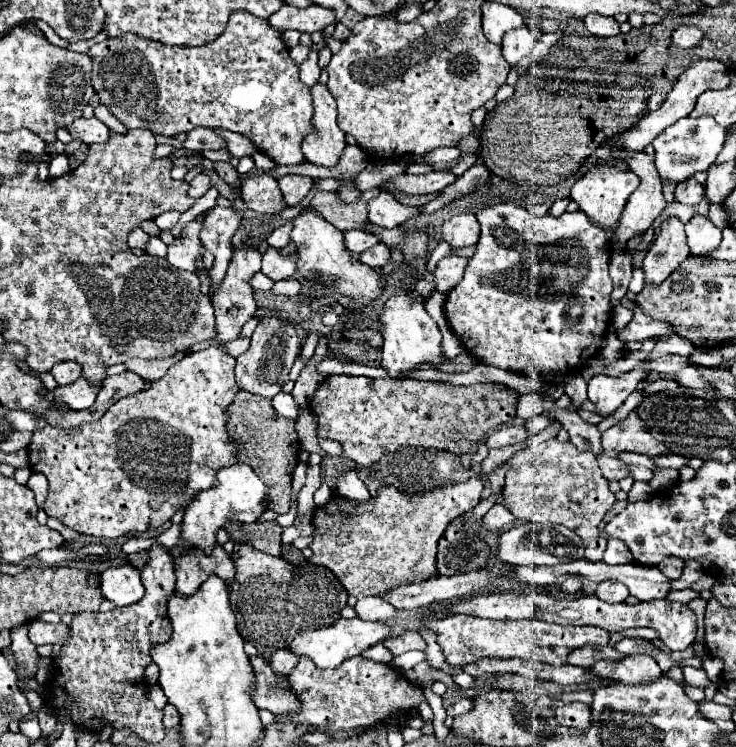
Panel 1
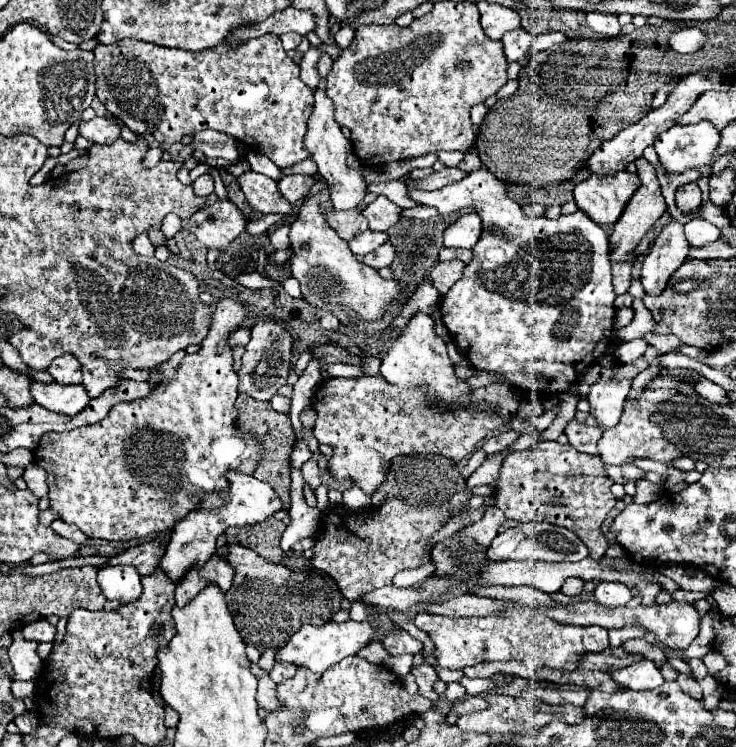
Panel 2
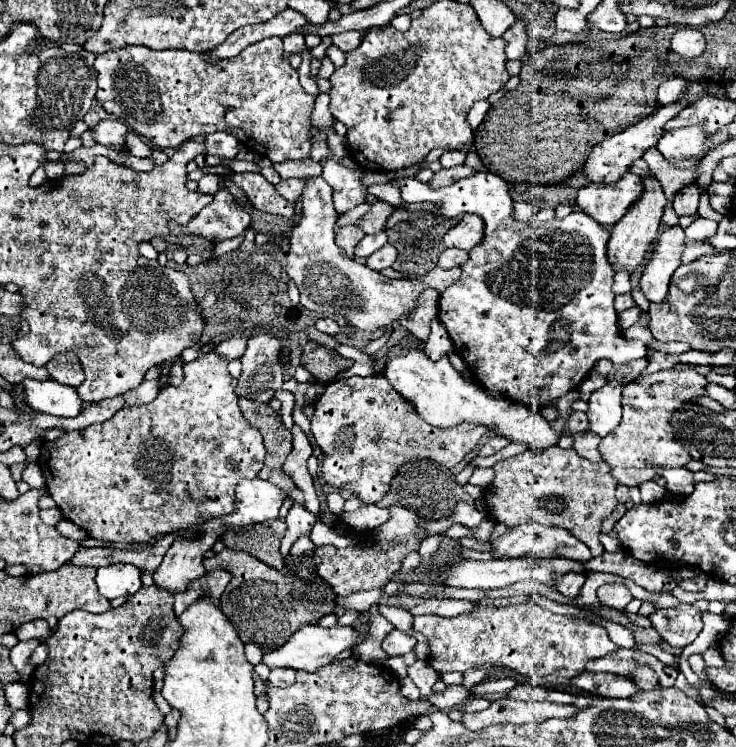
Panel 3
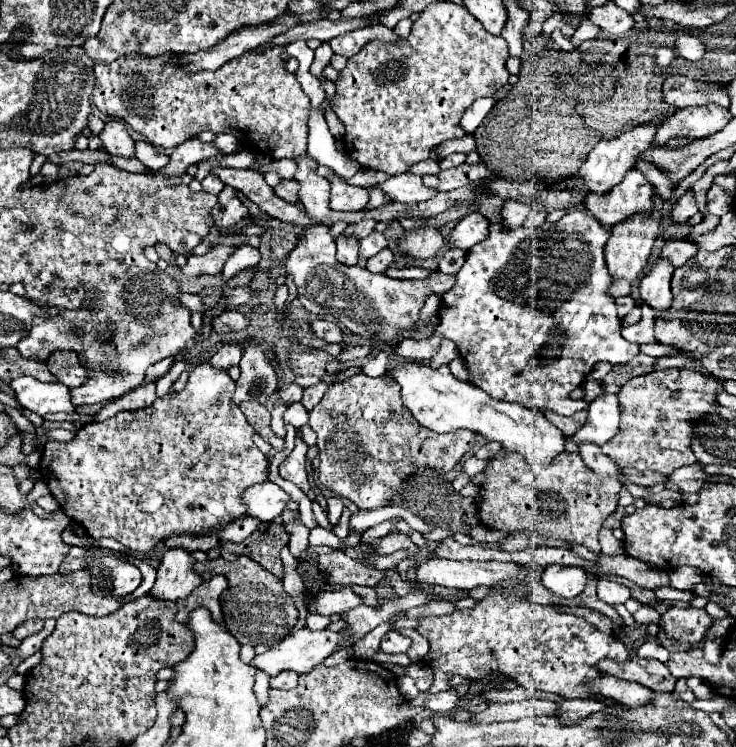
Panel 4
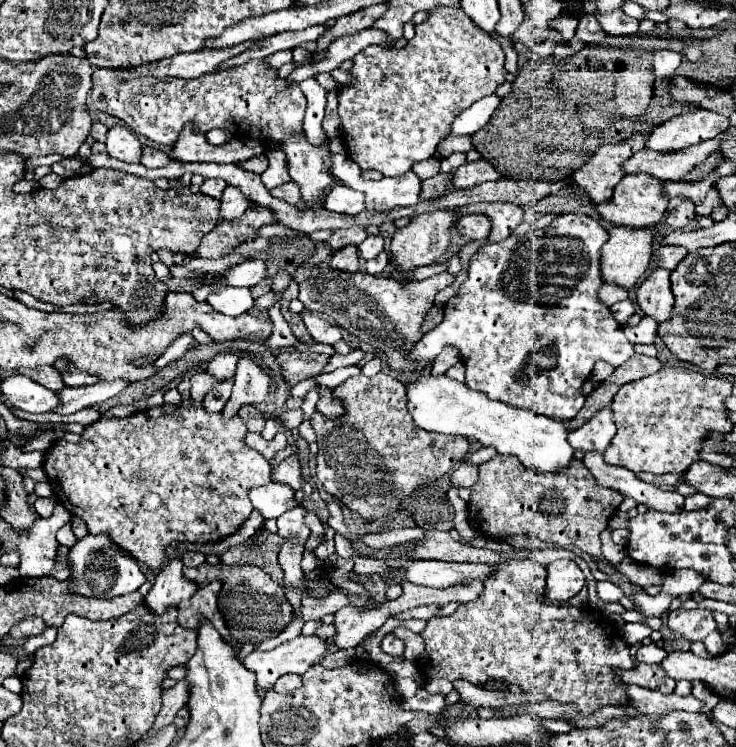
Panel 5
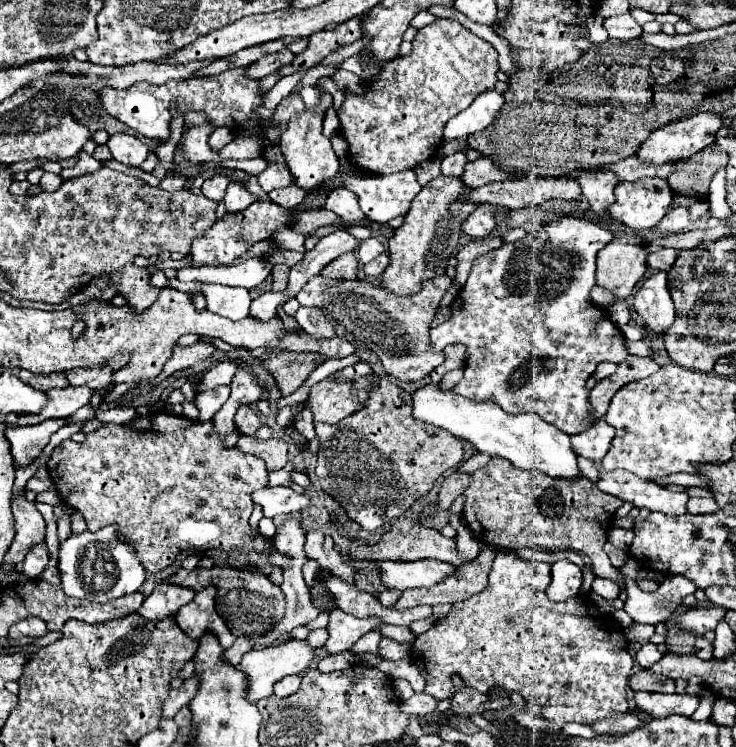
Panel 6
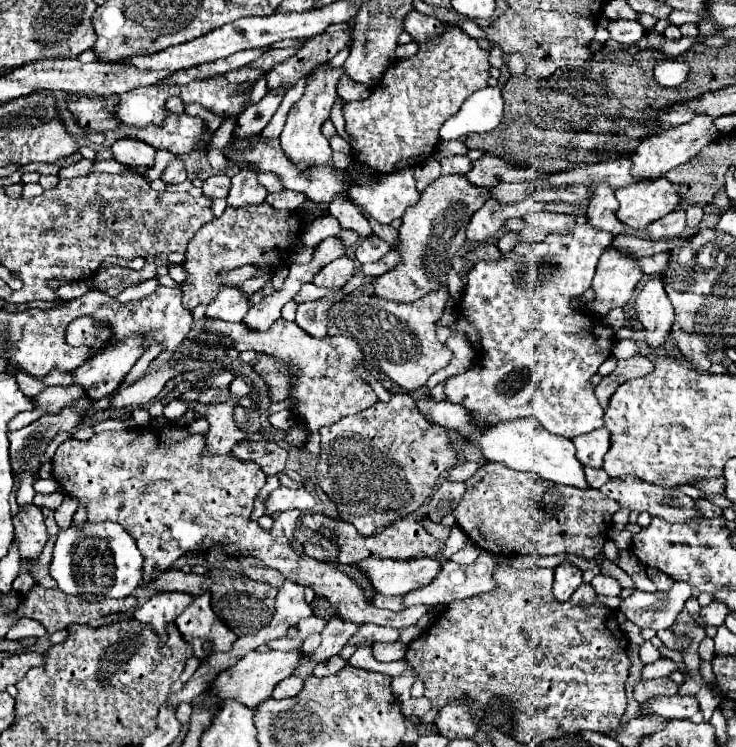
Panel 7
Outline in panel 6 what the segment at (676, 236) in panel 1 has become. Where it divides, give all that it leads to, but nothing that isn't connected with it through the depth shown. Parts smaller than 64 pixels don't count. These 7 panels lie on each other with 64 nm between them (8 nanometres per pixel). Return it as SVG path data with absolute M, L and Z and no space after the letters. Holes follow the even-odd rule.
M666 272L652 274L634 296L634 310L644 320L648 332L664 334L674 322L674 304L668 292Z

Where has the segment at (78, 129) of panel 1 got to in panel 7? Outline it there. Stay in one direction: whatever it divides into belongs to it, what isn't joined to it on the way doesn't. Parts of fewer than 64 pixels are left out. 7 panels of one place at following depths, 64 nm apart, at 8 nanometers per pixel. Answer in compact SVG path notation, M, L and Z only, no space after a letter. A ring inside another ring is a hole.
M132 138L116 140L112 146L112 152L120 164L134 166L134 168L138 168L138 166L152 168L154 158L156 158L156 148L146 146L144 142L132 142Z

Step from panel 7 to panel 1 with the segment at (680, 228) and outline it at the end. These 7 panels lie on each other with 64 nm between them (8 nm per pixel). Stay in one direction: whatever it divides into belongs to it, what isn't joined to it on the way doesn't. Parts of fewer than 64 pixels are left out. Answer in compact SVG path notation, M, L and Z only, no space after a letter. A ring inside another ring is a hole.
M688 178L686 182L680 182L676 186L676 202L682 202L682 204L698 204L702 200L702 194L704 194L704 186L698 184L694 178Z

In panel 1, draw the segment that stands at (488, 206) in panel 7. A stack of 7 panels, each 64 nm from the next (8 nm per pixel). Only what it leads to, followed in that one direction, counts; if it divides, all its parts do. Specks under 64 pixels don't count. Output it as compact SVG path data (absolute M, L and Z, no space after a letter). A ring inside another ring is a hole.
M474 214L452 216L442 226L442 240L450 246L474 246L480 238L480 224Z

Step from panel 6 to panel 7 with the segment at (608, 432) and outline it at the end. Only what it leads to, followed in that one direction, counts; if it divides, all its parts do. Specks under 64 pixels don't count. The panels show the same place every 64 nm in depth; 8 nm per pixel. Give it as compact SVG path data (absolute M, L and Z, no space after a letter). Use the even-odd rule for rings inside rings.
M598 428L592 430L590 434L572 438L574 446L576 446L576 458L590 468L602 468L602 458L608 452L610 446L610 432L606 428Z

